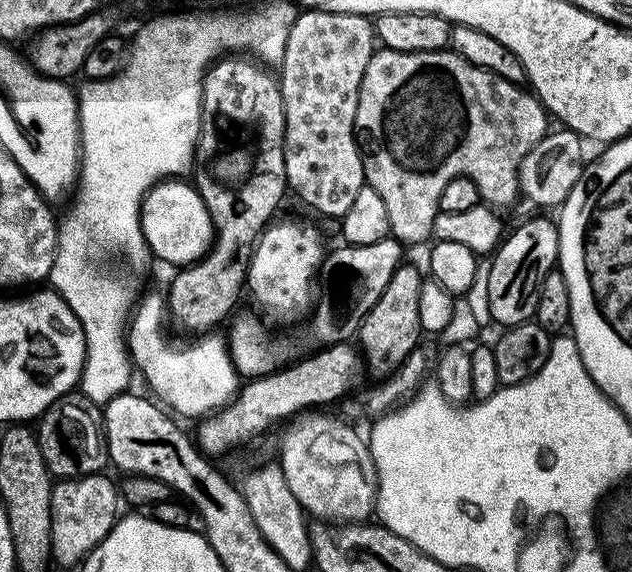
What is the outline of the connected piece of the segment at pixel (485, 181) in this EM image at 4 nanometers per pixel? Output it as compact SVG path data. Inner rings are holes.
M377 48L372 54L370 63L366 63L366 75L362 75L362 83L358 91L358 111L356 112L356 143L360 147L360 158L364 164L364 180L378 196L386 207L386 219L391 236L405 246L420 245L427 237L433 236L432 228L436 222L436 215L440 212L440 200L442 191L446 191L446 183L450 183L459 177L468 177L478 187L481 198L489 206L501 207L500 205L512 205L520 193L520 180L518 171L522 159L535 145L550 132L549 114L539 97L533 95L527 88L521 87L517 82L507 81L504 77L492 73L489 69L483 69L451 51L418 51L407 53L406 51L394 51L393 49Z

